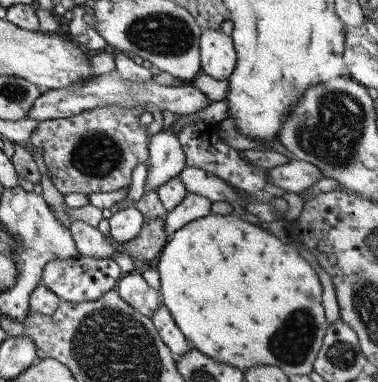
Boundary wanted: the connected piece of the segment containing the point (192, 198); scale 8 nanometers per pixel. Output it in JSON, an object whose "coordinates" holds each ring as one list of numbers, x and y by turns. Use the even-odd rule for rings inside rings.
{"coordinates":[[187,191,178,206,167,213,165,231,168,236,172,236,189,222,209,215,211,213,211,204,212,202,209,198]]}

